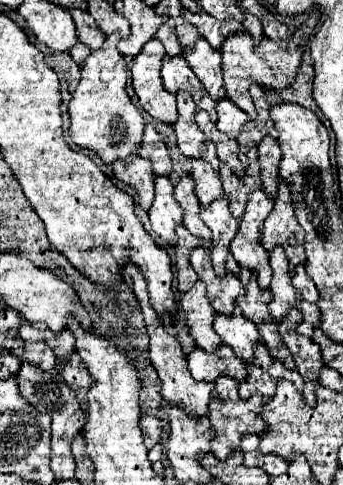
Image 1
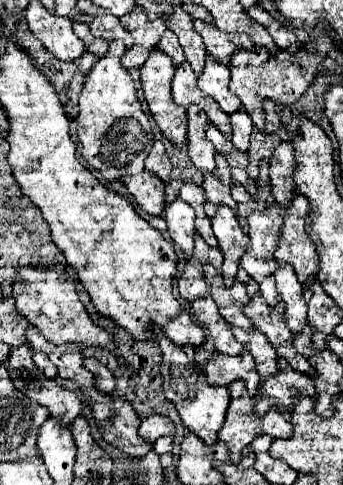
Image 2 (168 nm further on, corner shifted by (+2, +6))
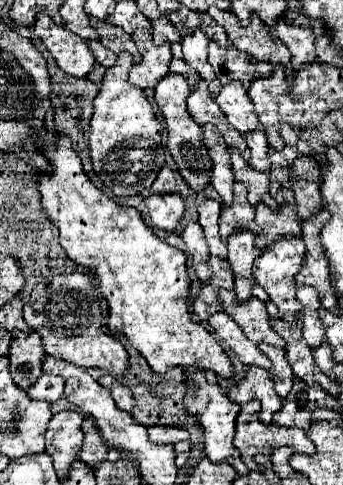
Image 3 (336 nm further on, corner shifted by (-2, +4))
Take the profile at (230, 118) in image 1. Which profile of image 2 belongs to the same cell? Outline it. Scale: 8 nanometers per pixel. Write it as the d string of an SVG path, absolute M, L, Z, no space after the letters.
M245 111L233 113L233 117L231 117L231 127L233 127L231 141L233 141L235 149L247 153L249 141L251 141L251 133L253 133L253 121L251 121L251 117L249 117Z

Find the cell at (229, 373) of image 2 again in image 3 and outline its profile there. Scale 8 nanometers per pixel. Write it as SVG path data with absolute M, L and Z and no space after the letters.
M249 367L245 371L245 377L229 387L227 395L233 401L237 401L239 405L243 405L251 399L259 399L261 409L265 409L260 412L259 418L266 425L272 423L273 413L281 409L281 397L275 393L271 373L261 367Z

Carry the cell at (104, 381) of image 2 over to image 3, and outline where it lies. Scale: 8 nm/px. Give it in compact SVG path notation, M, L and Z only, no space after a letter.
M113 381L109 389L111 389L111 393L113 393L113 399L115 399L117 407L121 407L123 411L131 411L131 409L133 409L135 401L133 401L133 395L131 395L131 391L129 391L125 385L121 385L121 383Z

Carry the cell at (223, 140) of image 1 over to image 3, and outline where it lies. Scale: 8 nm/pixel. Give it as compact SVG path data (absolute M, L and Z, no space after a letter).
M249 164L246 169L234 170L234 177L237 181L241 181L247 187L249 193L249 203L255 207L257 203L263 201L263 197L269 193L269 175L255 171Z

